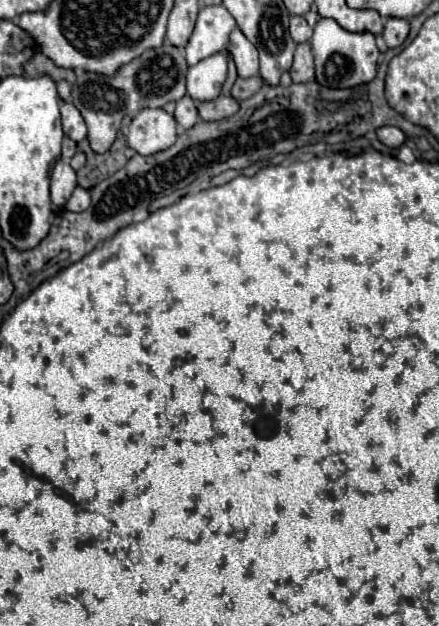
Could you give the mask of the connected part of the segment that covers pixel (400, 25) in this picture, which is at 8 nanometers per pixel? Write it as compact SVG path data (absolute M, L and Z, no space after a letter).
M388 17L384 23L384 41L388 47L400 47L406 37L408 37L408 21L406 19L396 19L396 17Z

